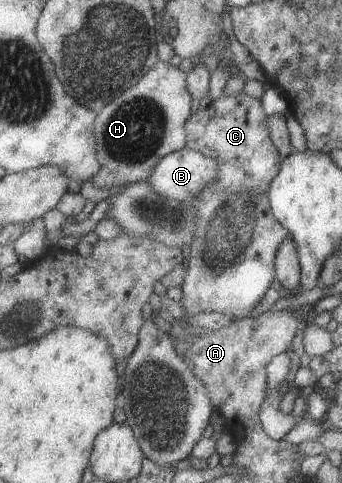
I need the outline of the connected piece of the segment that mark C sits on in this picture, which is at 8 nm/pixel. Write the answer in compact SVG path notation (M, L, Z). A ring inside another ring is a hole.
M244 91L238 94L222 95L205 107L199 107L186 121L188 148L215 158L220 165L220 175L215 184L208 186L196 196L194 201L198 211L196 240L192 243L188 261L185 283L182 289L182 300L179 305L184 308L182 320L200 313L219 312L228 316L243 317L249 315L265 297L267 289L274 287L276 281L276 257L280 241L289 236L288 230L277 223L270 200L272 181L280 171L282 159L272 140L272 125L265 113L260 99L247 95ZM235 159L237 167L245 169L241 185L235 186Z

